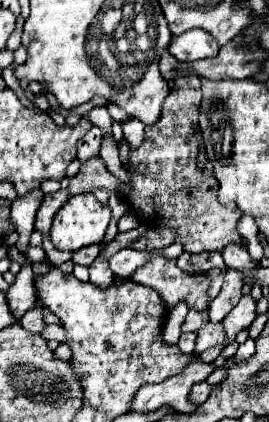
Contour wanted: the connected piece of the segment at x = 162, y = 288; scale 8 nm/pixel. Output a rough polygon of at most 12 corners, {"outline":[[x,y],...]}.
{"outline":[[162,253],[132,281],[152,285],[168,309],[209,308],[210,281],[196,281]]}

